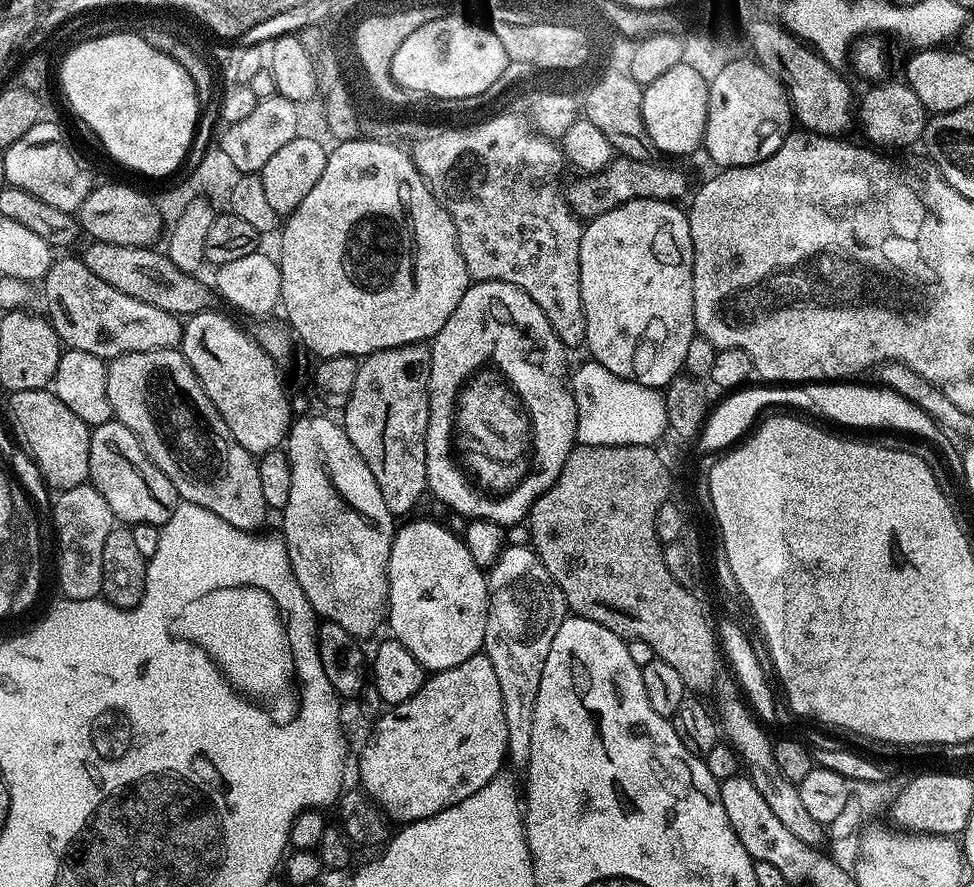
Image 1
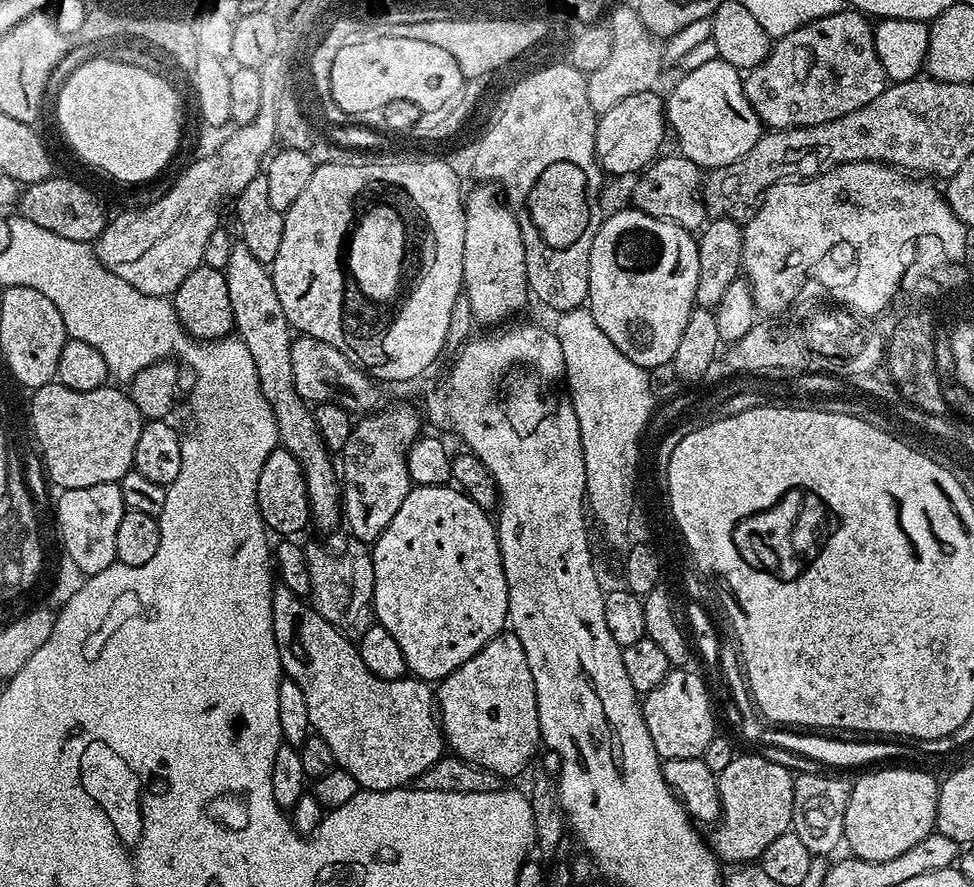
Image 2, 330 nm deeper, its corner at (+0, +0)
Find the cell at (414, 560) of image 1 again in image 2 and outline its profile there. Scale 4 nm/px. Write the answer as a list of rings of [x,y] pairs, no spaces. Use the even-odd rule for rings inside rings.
[[[416,486],[406,494],[406,502],[398,506],[398,514],[390,518],[390,526],[386,526],[376,543],[371,545],[374,620],[390,630],[413,677],[425,682],[439,682],[458,670],[462,662],[478,654],[486,642],[505,631],[508,587],[500,557],[500,543],[496,537],[496,524],[493,517],[491,520],[488,516],[491,515],[455,486]]]

